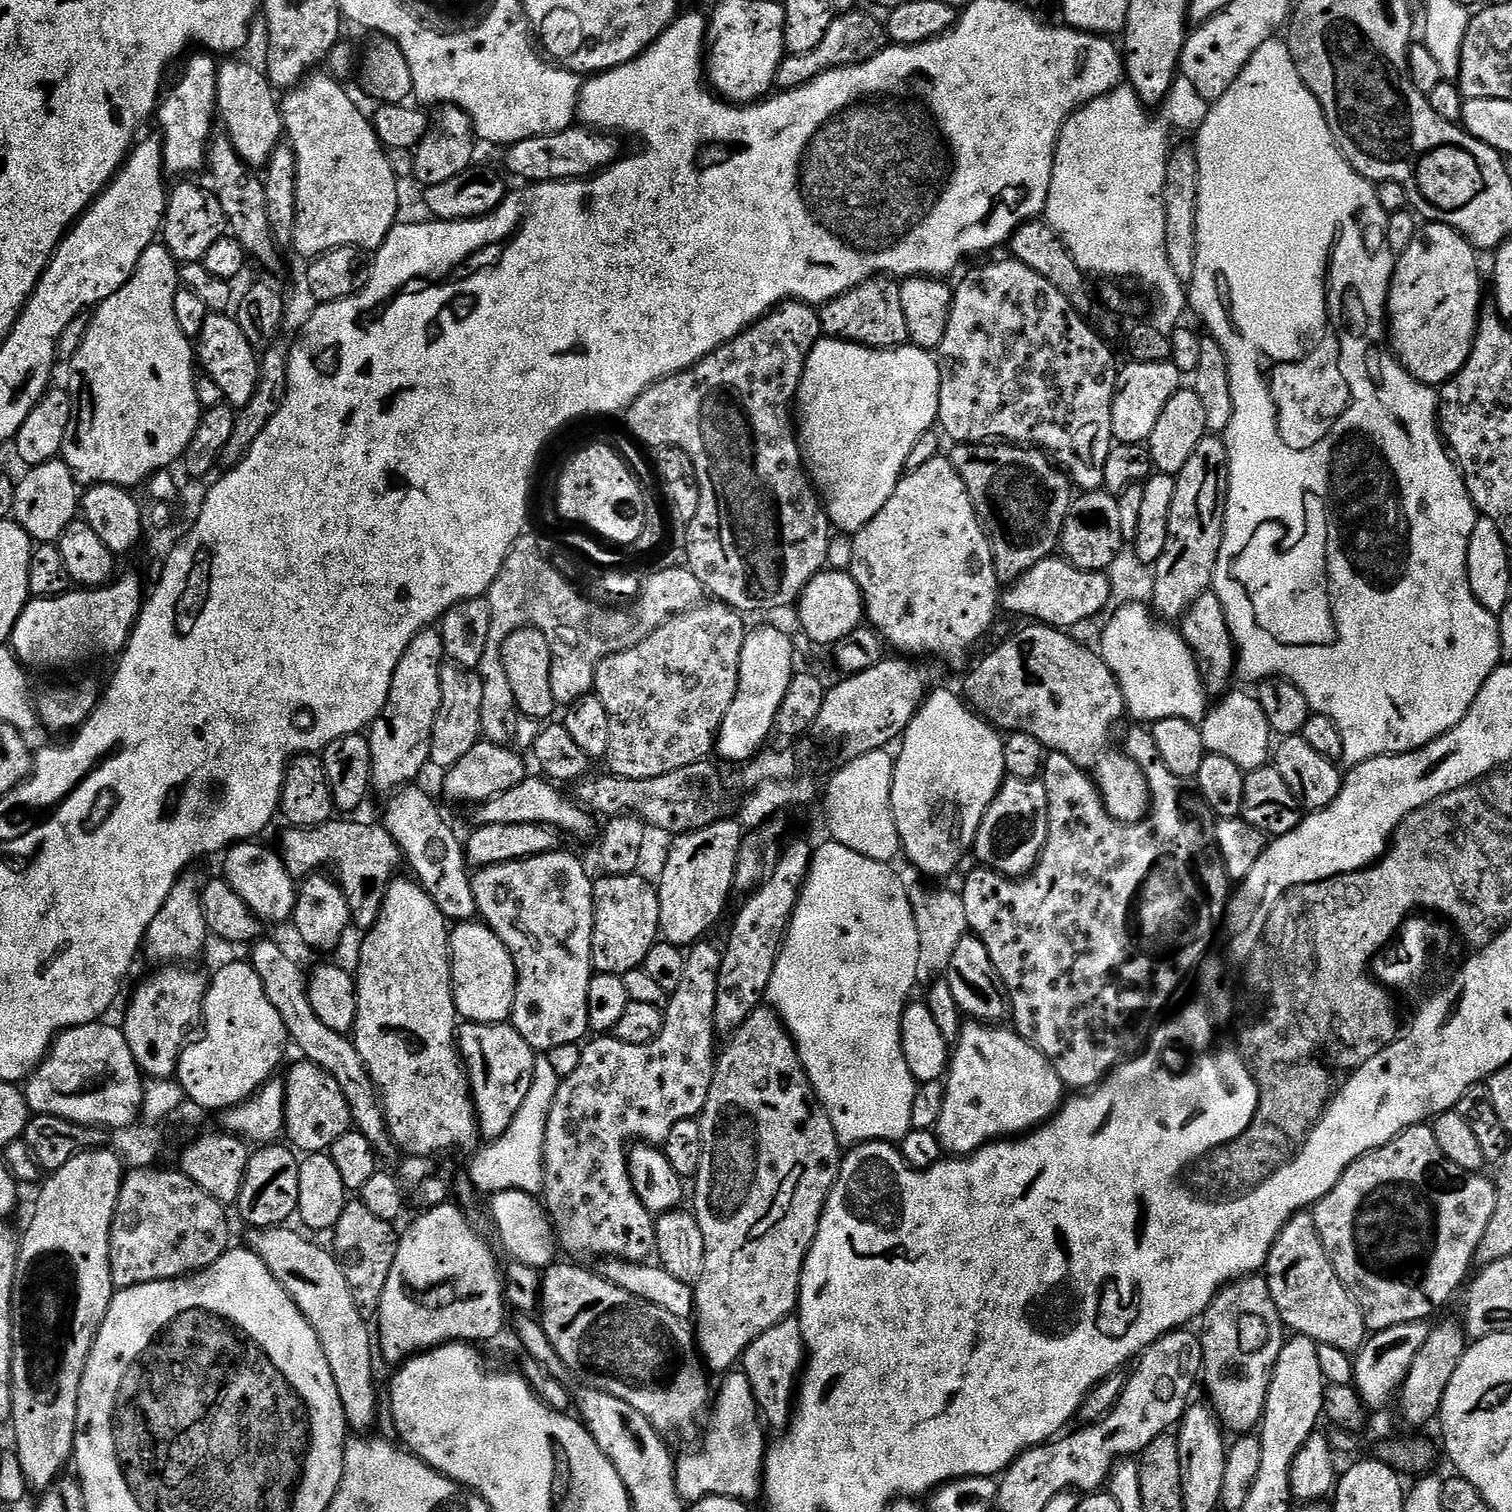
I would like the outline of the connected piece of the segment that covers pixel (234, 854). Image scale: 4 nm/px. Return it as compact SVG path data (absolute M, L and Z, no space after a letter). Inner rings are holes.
M237 842L223 853L224 872L223 879L228 885L250 906L250 910L265 925L280 924L291 921L292 911L296 905L297 881L286 870L283 860L275 851L272 852L260 842Z

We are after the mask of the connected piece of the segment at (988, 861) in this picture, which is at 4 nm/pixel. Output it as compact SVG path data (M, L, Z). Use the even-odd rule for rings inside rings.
M1008 776L1000 787L1000 792L994 798L994 802L986 810L982 822L976 831L974 856L985 868L993 868L1009 878L1023 878L1035 869L1040 861L1040 854L1046 846L1048 837L1048 795L1043 779L1027 780L1026 778L1014 778Z

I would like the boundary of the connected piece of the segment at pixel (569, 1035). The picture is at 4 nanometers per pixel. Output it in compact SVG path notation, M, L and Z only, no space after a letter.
M565 850L547 852L541 856L531 856L525 860L511 860L505 864L495 864L489 868L481 868L472 876L472 889L476 899L476 911L479 919L502 938L506 950L510 950L510 958L516 967L516 993L514 994L514 1006L510 1023L512 1027L526 1038L526 1042L535 1048L537 1053L547 1054L558 1046L570 1046L571 1044L580 1044L581 1041L589 1035L588 1011L586 1010L586 994L590 991L590 982L594 975L592 967L592 939L594 938L594 898L592 889L594 887L593 877L588 877L588 872L584 869L584 864L576 856L571 856Z

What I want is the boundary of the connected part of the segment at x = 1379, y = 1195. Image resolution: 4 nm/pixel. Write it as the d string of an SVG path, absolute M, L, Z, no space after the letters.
M1423 1123L1406 1129L1402 1134L1395 1136L1386 1146L1376 1148L1355 1160L1344 1171L1342 1178L1334 1186L1334 1190L1330 1190L1330 1194L1326 1194L1315 1204L1311 1215L1316 1223L1322 1246L1326 1250L1338 1278L1347 1286L1348 1293L1358 1302L1364 1315L1364 1324L1368 1327L1369 1333L1373 1333L1386 1330L1390 1326L1409 1324L1415 1320L1427 1321L1428 1316L1435 1314L1436 1308L1442 1307L1456 1291L1458 1291L1457 1293L1461 1291L1462 1285L1469 1279L1468 1267L1473 1267L1476 1251L1486 1234L1486 1226L1490 1224L1490 1218L1494 1216L1495 1201L1495 1183L1489 1177L1487 1180L1480 1172L1467 1172L1462 1170L1462 1166L1450 1162L1450 1158L1446 1158L1446 1154L1442 1154L1442 1146L1438 1146L1438 1138L1434 1138L1431 1127L1427 1123Z

